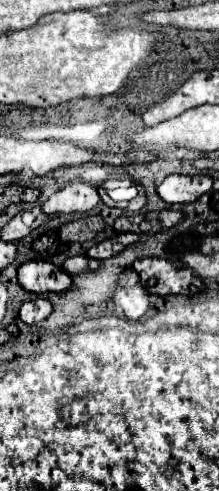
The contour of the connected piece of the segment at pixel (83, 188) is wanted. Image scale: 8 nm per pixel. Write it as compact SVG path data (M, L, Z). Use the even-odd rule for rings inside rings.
M72 183L42 203L44 213L84 213L100 201L98 191L86 183Z

